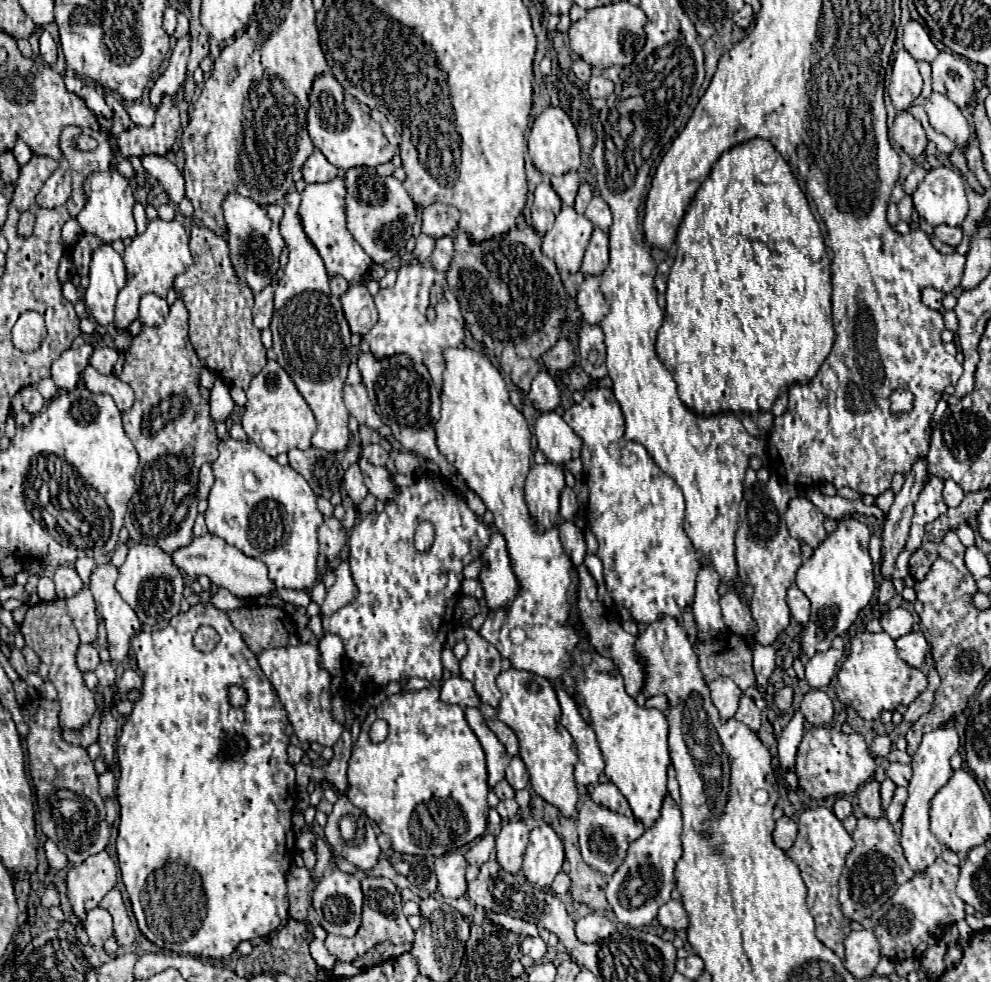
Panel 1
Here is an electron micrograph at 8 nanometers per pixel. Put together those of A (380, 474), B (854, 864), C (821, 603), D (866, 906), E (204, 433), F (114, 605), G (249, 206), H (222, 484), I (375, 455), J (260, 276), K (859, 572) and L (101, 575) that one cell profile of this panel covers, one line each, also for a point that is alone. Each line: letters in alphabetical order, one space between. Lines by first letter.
A
B D
C K
E
F L
G J
H
I

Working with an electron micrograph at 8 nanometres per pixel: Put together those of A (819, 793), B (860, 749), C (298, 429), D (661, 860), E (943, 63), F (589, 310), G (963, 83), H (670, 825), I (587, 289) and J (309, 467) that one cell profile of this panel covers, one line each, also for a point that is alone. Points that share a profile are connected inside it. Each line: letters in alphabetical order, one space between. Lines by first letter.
A B
C
D H
E G
F I
J

